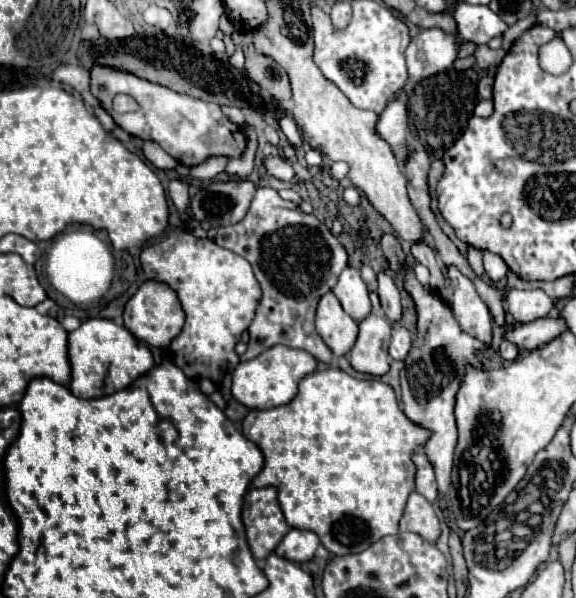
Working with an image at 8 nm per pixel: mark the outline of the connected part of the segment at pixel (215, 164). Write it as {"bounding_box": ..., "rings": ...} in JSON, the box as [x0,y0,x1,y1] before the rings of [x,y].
{"bounding_box":[191,156,229,180],"rings":[[[211,156],[211,158],[207,158],[205,162],[193,166],[193,168],[191,168],[191,176],[193,176],[193,178],[199,178],[199,180],[211,180],[211,178],[215,178],[219,172],[225,170],[227,162],[229,162],[227,156]]]}

